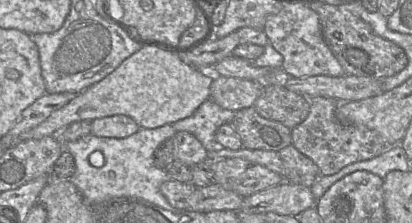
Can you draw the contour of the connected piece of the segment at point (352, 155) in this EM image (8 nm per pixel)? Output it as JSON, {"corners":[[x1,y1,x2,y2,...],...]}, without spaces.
{"corners":[[313,97,309,101,308,117,291,129,292,145,317,165,322,176,333,175,349,164,375,158,390,147,374,130,340,124,335,118,339,101,326,97]]}

